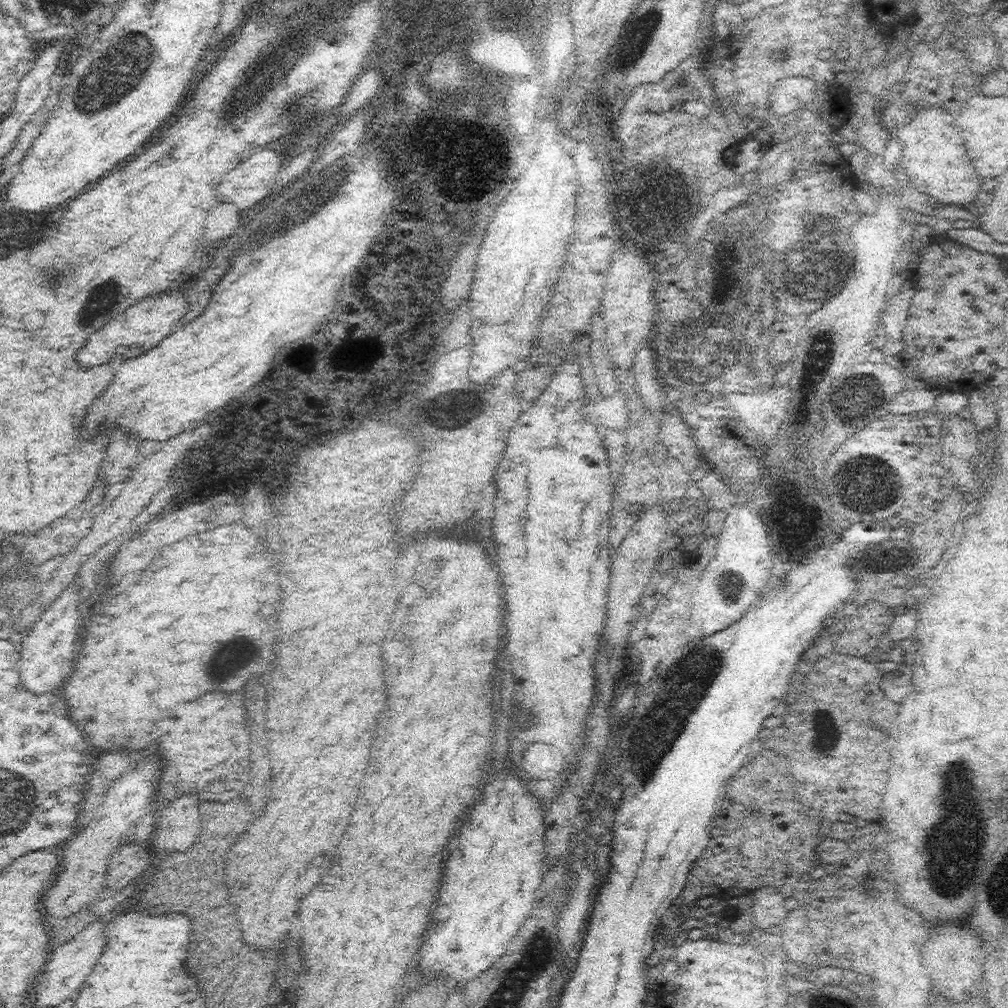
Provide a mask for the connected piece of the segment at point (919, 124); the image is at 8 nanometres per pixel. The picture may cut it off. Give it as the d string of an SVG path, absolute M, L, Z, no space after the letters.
M924 110L897 134L904 140L902 166L914 168L908 170L908 176L914 184L918 184L918 190L922 190L922 194L926 196L932 196L938 202L944 202L945 205L968 207L968 202L976 198L984 180L974 168L974 164L968 160L966 146L960 148L962 134L956 126L956 120L940 110Z

